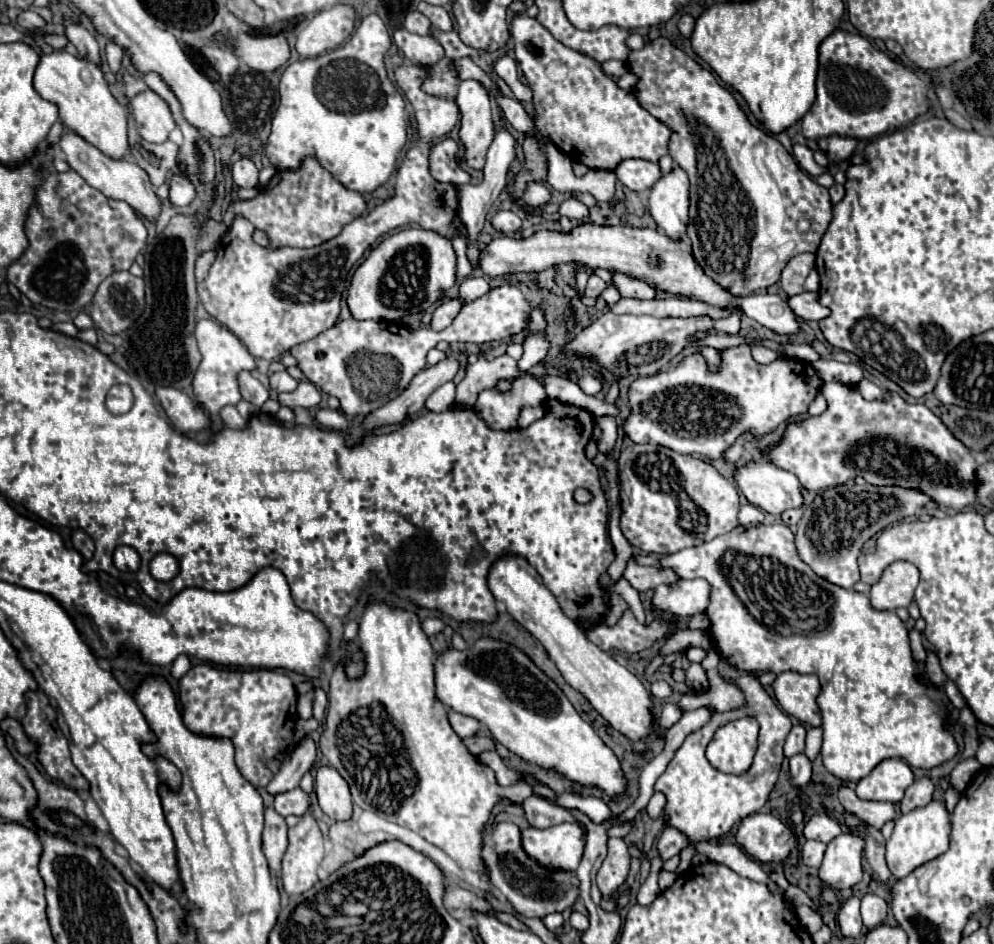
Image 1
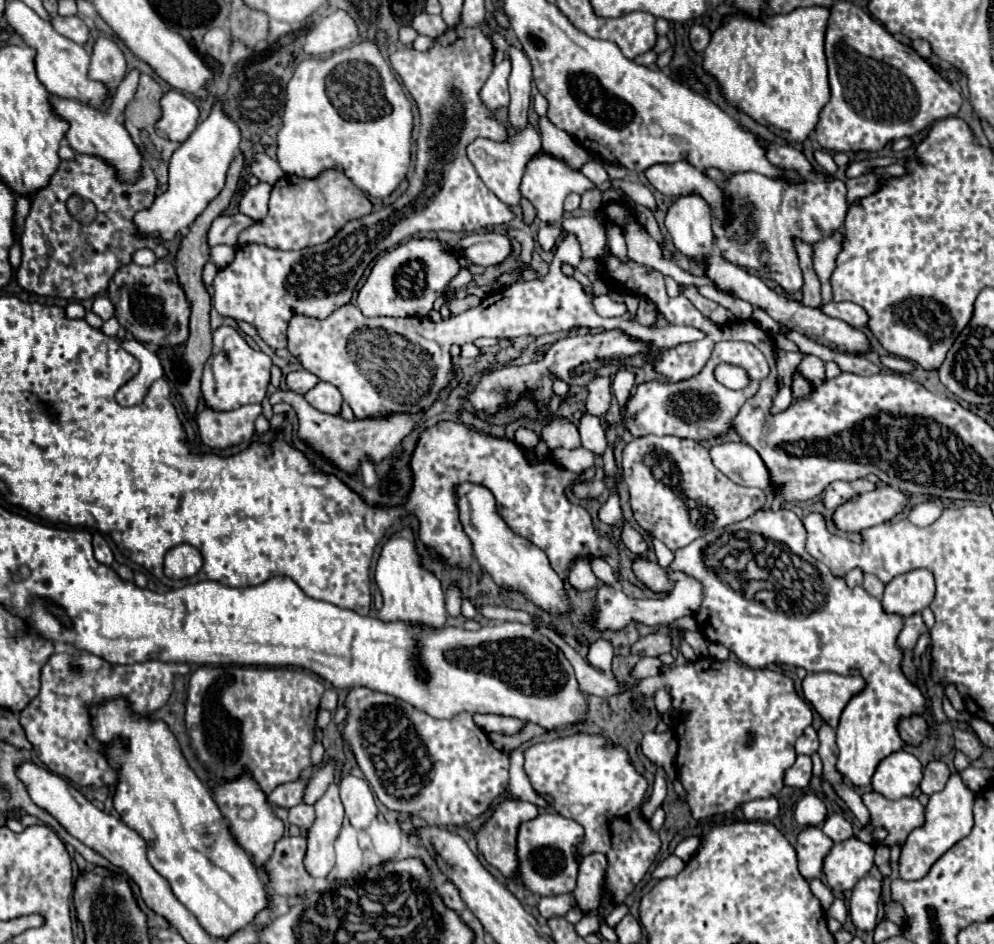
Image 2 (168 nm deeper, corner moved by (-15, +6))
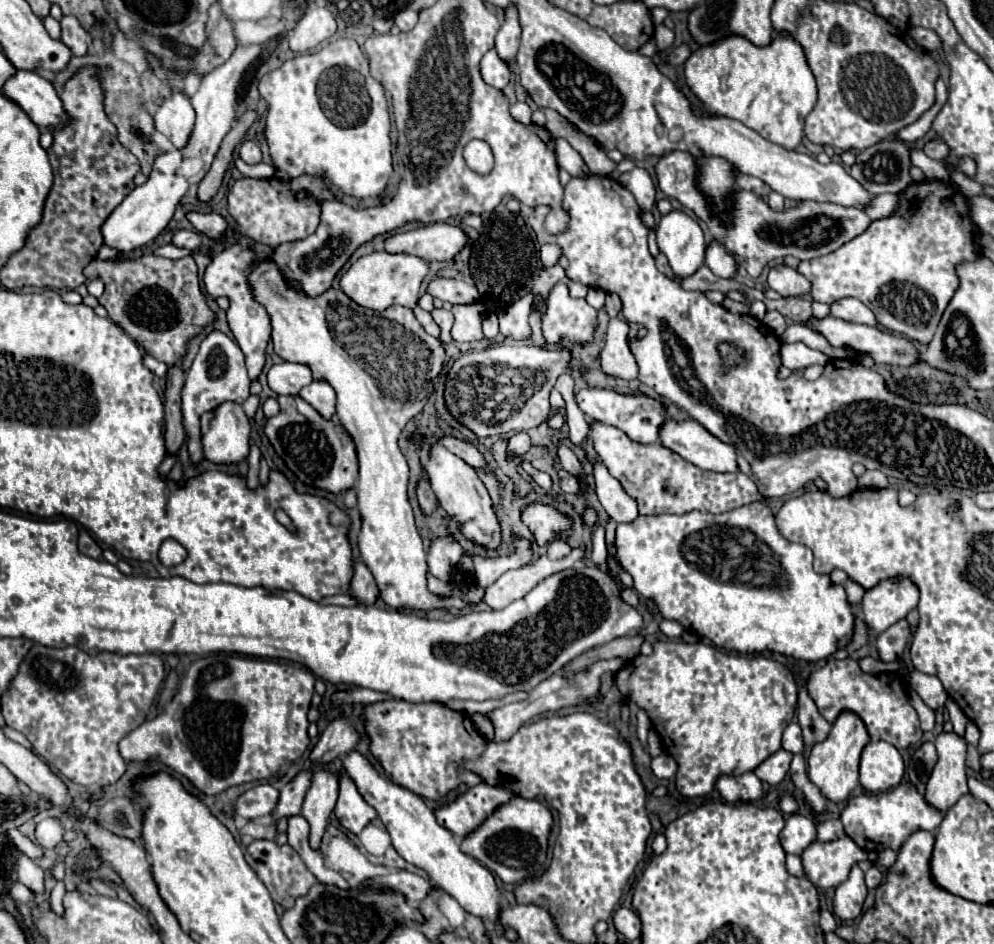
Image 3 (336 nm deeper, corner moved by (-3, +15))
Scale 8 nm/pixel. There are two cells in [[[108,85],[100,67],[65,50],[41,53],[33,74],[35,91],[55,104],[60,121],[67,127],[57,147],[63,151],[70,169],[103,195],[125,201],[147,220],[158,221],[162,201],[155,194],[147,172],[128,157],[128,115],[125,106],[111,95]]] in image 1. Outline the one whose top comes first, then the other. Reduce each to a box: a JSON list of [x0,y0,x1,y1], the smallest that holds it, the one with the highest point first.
[[33,51,128,159],[57,130,162,221]]

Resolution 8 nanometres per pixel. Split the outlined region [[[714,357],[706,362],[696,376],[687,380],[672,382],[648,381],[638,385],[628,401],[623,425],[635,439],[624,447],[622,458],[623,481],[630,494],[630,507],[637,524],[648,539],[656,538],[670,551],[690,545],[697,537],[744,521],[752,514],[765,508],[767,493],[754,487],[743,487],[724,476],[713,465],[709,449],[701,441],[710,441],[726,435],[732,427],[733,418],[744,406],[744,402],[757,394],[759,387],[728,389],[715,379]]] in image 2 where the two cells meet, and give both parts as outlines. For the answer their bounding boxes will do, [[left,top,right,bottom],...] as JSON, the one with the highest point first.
[[623,357,759,442],[622,435,767,551]]

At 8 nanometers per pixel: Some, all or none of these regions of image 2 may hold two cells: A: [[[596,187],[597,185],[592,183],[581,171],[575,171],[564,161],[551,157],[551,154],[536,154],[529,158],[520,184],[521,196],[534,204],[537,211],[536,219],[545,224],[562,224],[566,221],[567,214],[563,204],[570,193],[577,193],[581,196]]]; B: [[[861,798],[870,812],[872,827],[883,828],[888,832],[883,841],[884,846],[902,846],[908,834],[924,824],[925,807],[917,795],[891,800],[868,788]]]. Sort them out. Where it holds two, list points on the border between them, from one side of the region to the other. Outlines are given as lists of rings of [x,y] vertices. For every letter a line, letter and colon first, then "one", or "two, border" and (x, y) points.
A: one
B: one

